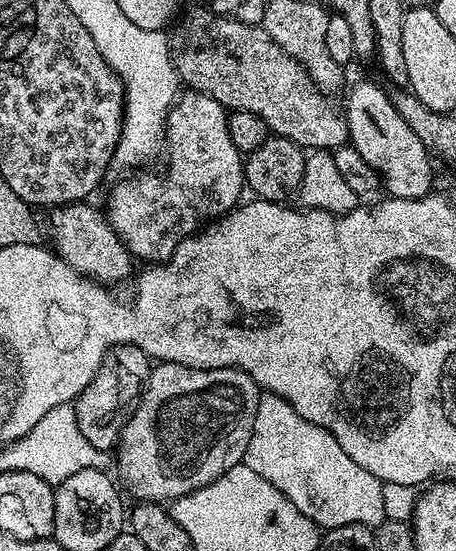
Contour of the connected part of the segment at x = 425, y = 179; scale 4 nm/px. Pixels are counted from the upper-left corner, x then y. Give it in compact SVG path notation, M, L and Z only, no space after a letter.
M355 83L349 91L350 87L345 106L347 137L350 146L355 147L379 175L382 190L392 199L420 199L430 195L433 156L425 145L421 145L417 133L405 125L401 113L393 109L390 94L375 83Z

